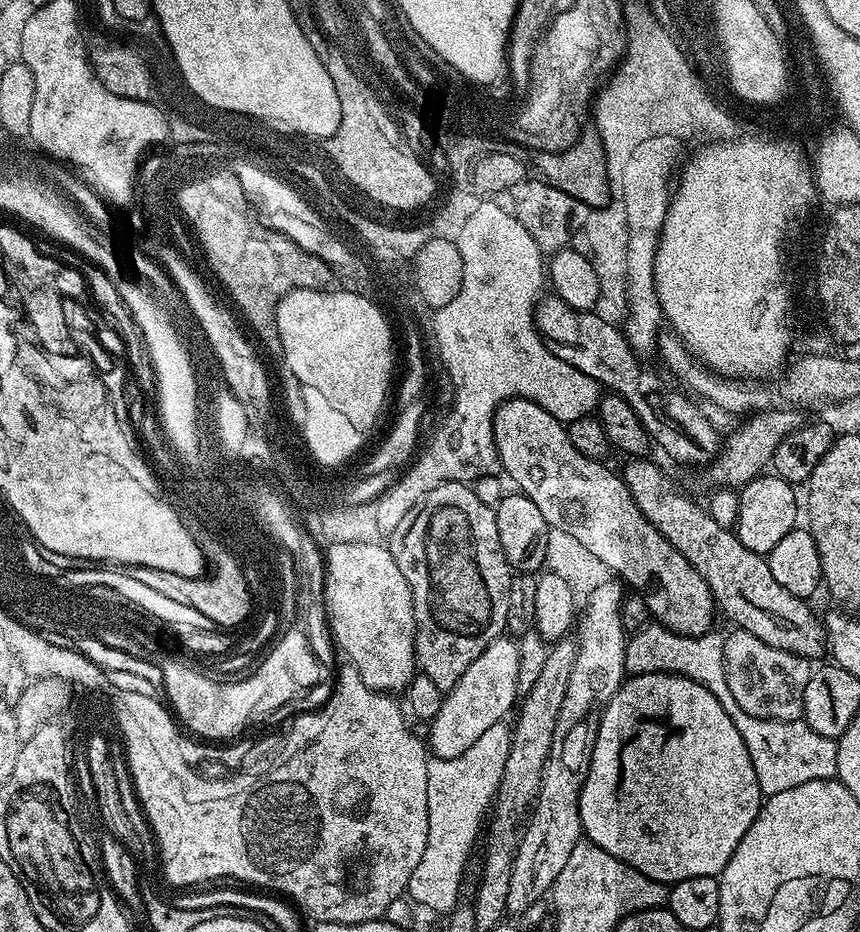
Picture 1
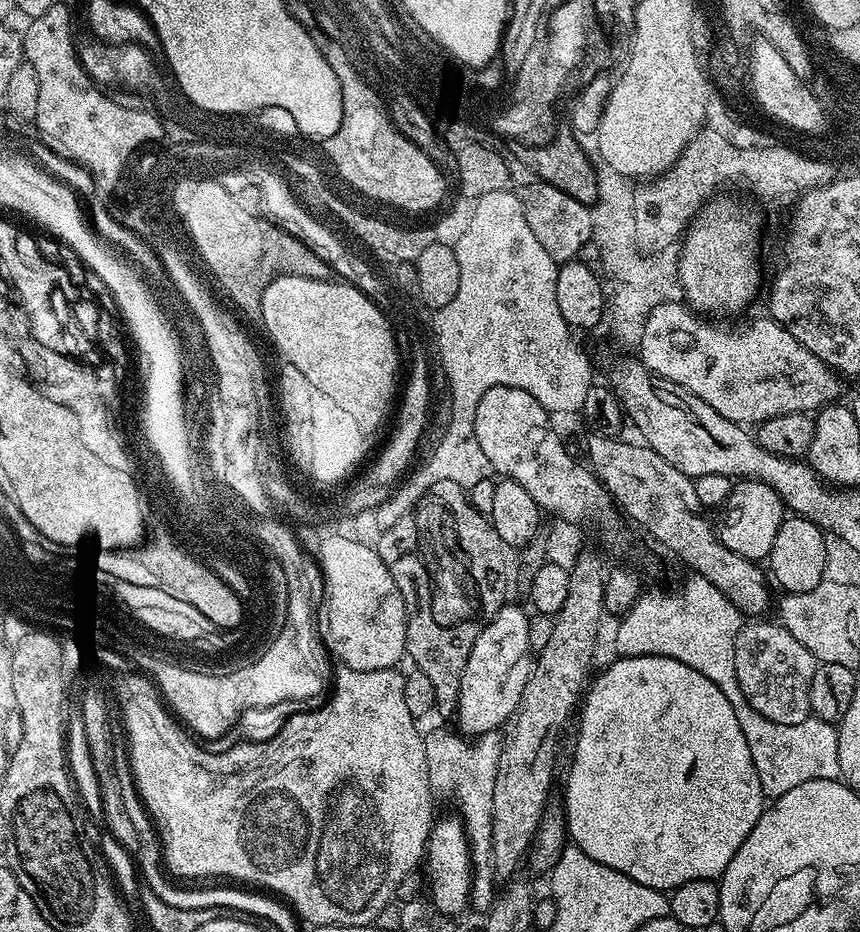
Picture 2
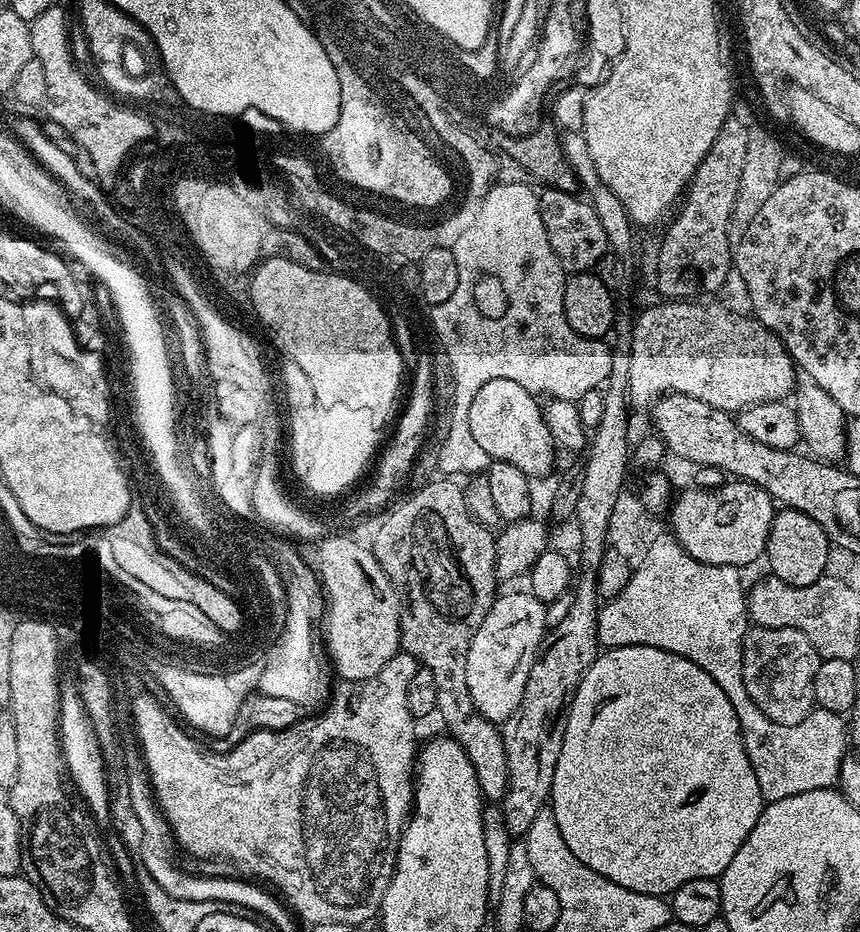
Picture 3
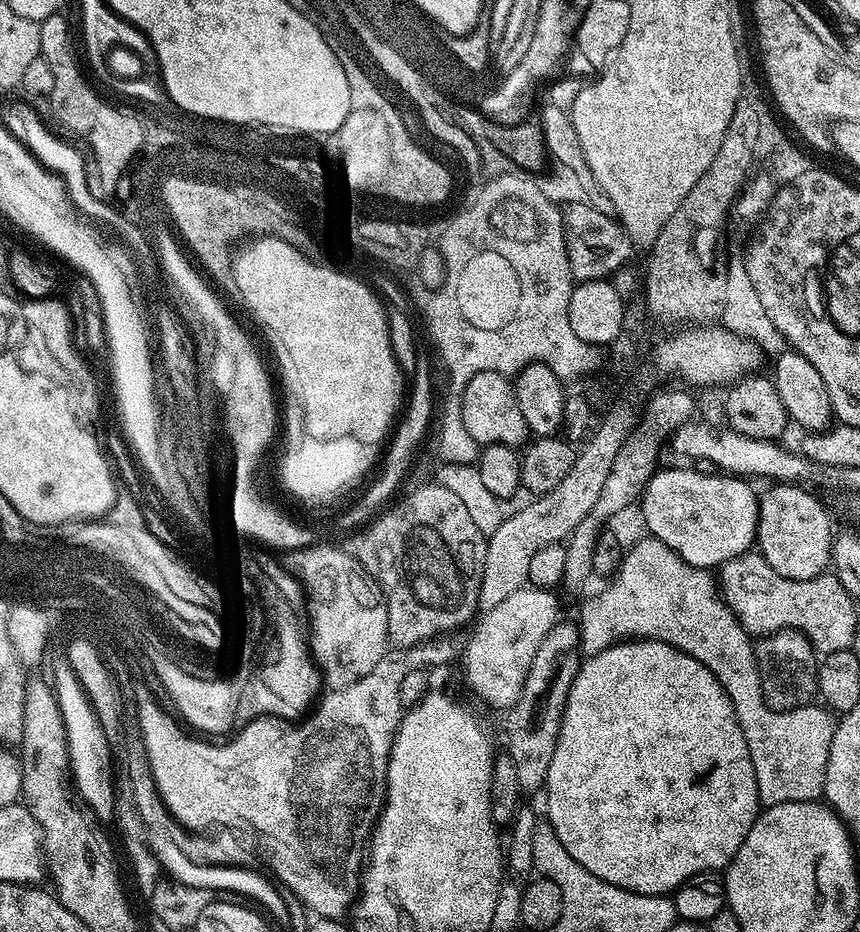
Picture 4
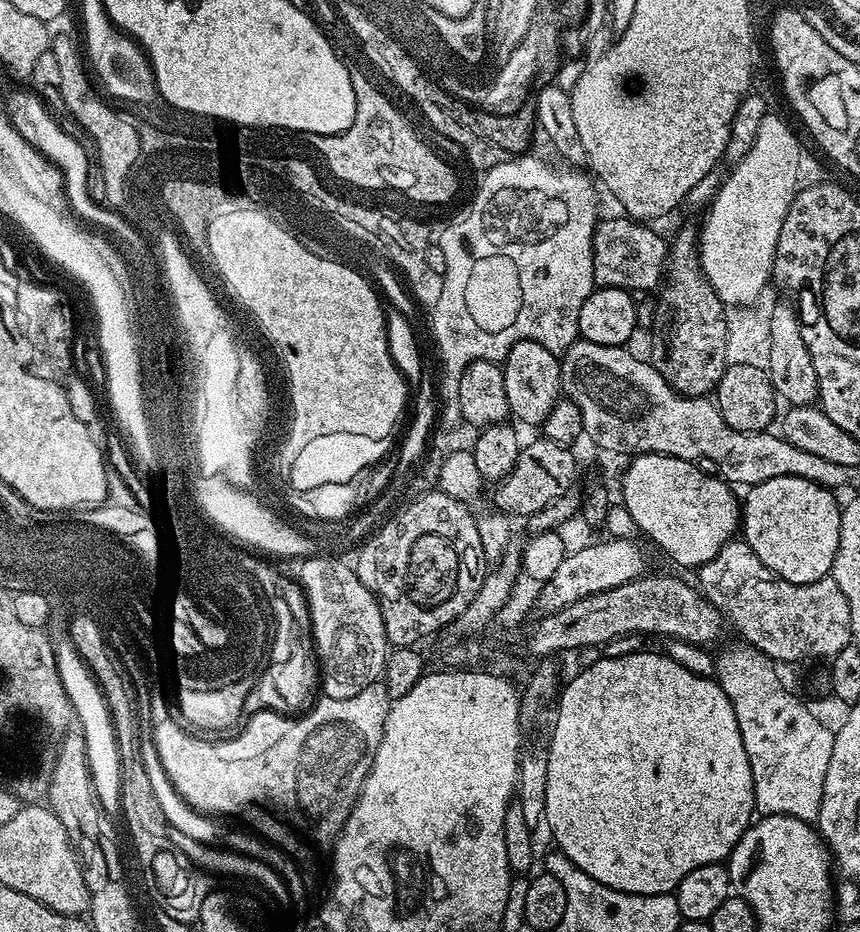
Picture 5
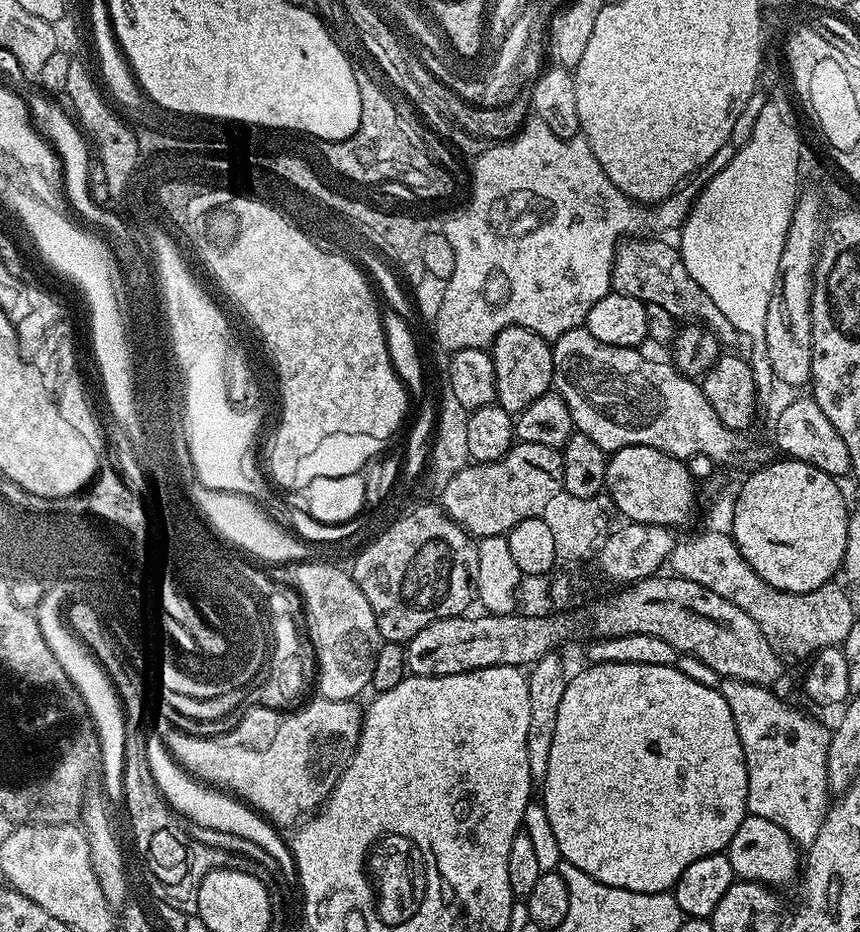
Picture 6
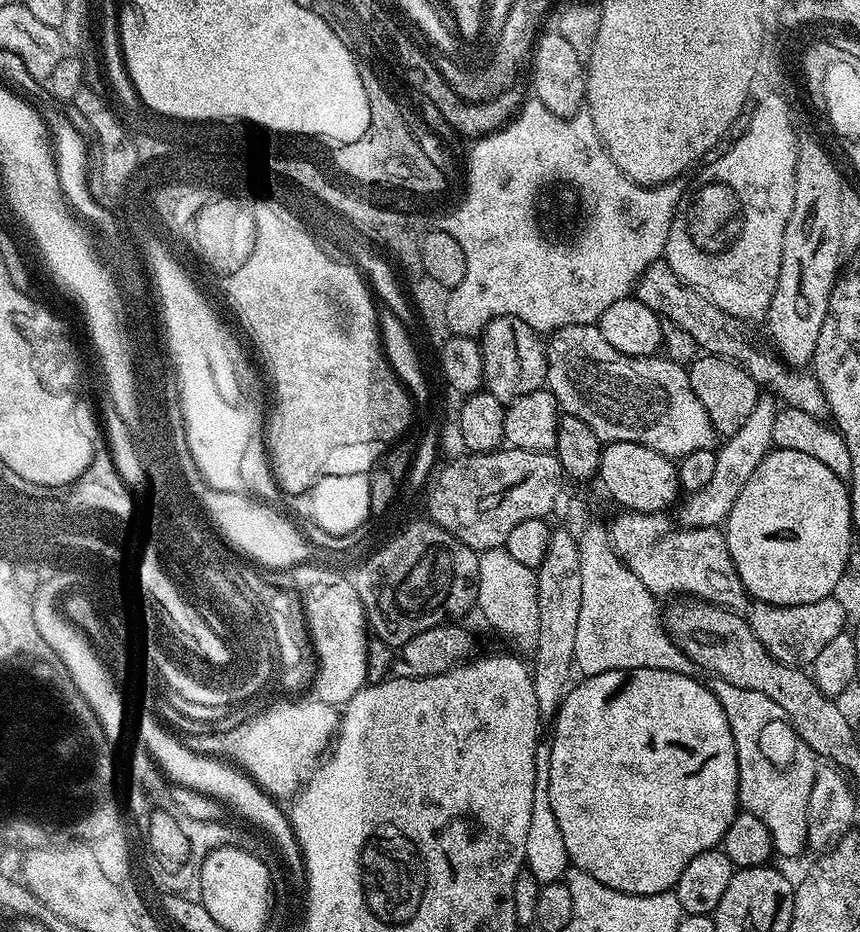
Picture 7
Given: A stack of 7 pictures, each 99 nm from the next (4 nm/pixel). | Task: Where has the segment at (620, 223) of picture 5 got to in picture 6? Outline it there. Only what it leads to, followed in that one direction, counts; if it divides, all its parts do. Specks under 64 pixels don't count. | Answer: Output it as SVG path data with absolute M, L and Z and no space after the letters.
M643 240L625 243L619 249L616 267L612 269L612 291L638 298L653 309L661 308L666 315L684 320L680 322L695 322L721 341L737 339L736 328L730 326L726 314L722 314L722 310L714 306L710 294L706 294L706 290L702 290L702 286L690 278L690 270L686 270L682 262L679 247L675 243L667 244L664 240Z

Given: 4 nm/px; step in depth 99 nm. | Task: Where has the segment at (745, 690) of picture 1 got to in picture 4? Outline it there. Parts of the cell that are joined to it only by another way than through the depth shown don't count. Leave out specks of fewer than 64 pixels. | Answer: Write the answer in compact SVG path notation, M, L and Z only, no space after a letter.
M784 629L761 637L755 643L756 657L760 665L760 684L764 701L774 710L788 712L811 703L816 691L818 654L803 632Z

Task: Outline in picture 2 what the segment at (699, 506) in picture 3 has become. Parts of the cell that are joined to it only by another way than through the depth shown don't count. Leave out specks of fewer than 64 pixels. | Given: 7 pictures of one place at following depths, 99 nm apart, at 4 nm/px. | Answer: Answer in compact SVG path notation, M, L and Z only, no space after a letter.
M744 478L733 483L730 498L724 503L723 508L719 509L718 516L720 521L715 521L714 529L722 546L744 559L760 562L768 557L774 546L778 526L782 526L786 518L786 509L780 495L770 486L766 486L760 480Z

